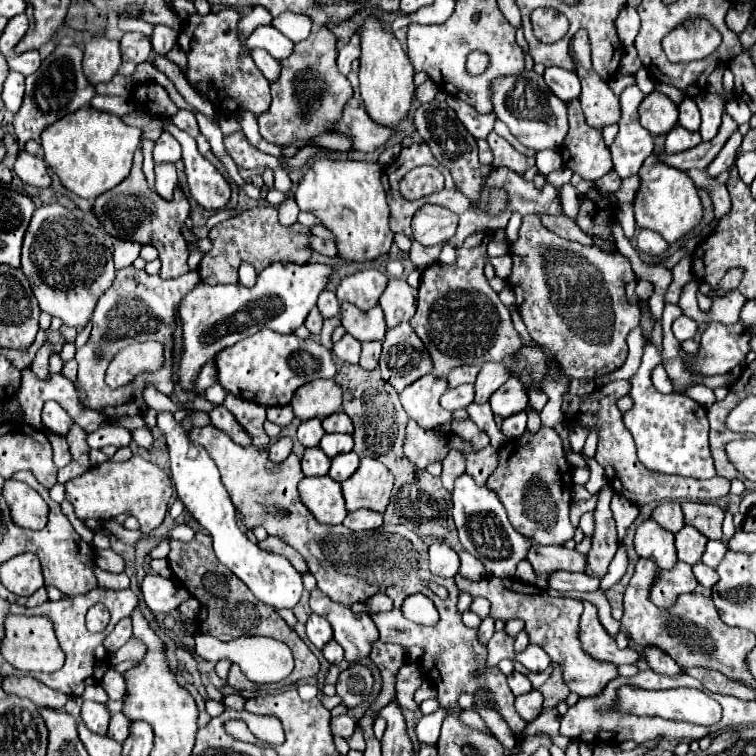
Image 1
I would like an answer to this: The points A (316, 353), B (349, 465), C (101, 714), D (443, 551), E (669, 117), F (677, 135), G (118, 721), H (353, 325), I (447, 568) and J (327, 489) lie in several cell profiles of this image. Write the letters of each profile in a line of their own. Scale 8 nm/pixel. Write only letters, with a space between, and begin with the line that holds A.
A
B
C
D I
E
F
G
H
J

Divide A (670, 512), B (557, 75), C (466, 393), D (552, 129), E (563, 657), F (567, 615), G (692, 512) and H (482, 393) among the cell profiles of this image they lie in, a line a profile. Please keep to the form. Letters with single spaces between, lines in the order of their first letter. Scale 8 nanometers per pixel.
A
B
C
D
E F
G
H

